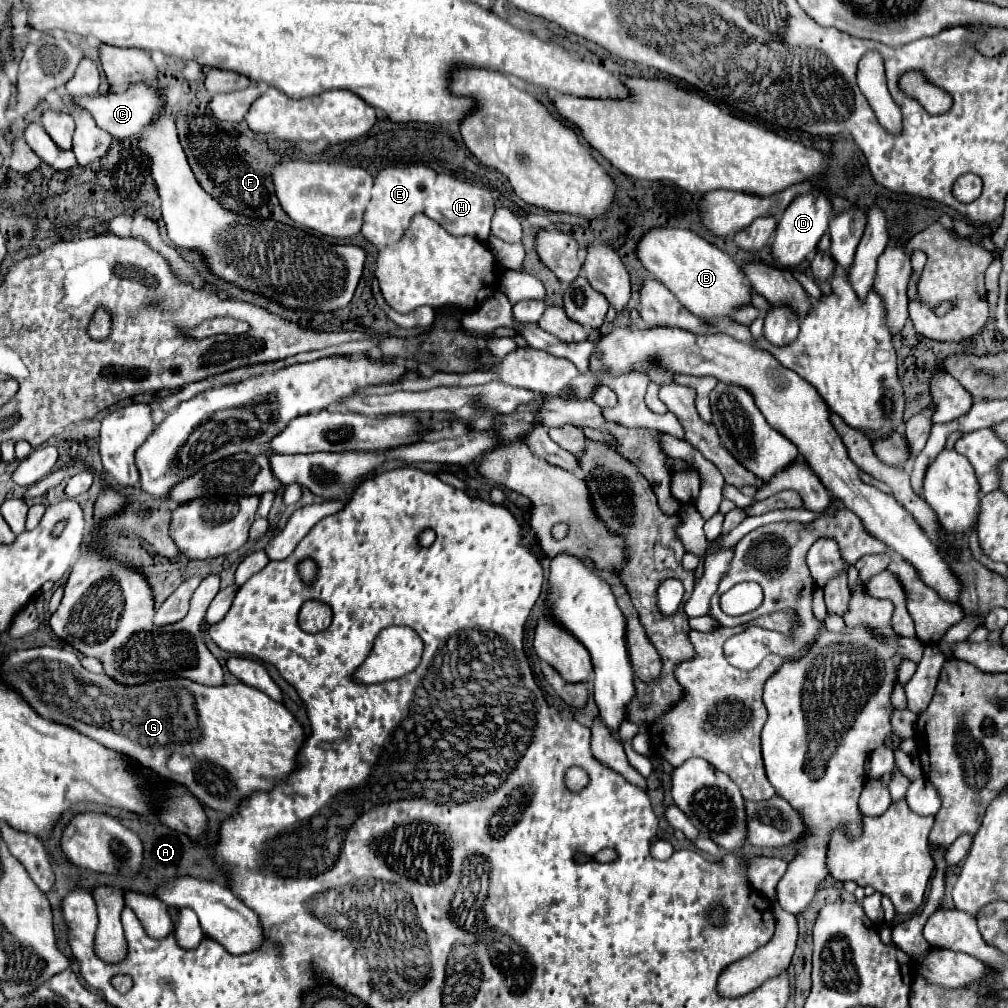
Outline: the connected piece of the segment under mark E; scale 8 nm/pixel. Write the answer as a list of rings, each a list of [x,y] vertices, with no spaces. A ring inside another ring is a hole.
[[[389,166],[379,170],[371,190],[371,202],[365,208],[361,234],[379,248],[395,244],[401,240],[409,220],[423,212],[423,202],[427,198],[427,182],[435,178],[435,172],[429,166]]]

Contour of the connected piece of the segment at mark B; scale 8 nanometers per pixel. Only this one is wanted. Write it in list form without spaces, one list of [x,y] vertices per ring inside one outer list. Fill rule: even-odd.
[[[669,226],[649,228],[637,242],[635,256],[655,280],[665,284],[677,300],[699,318],[729,316],[733,308],[751,302],[751,288],[733,258],[693,230]]]

